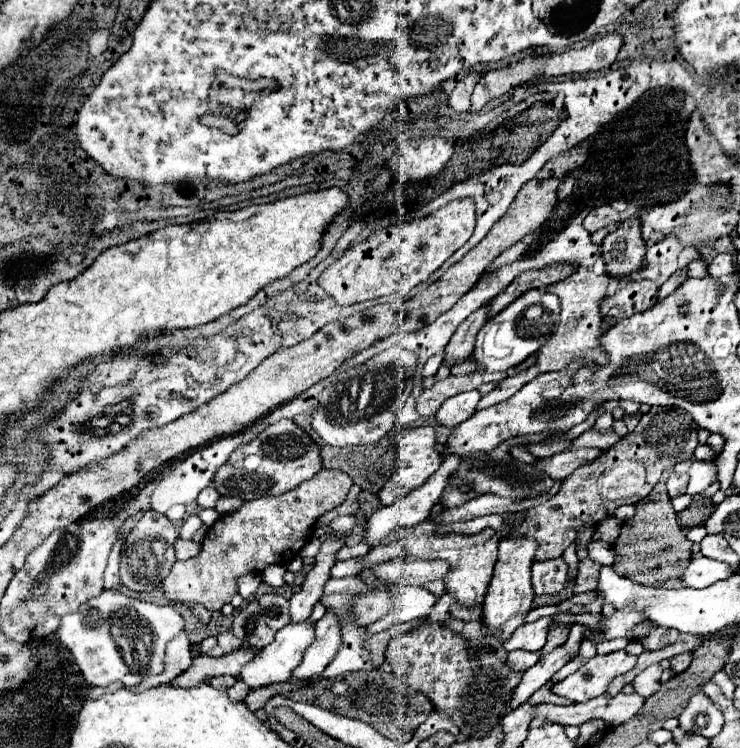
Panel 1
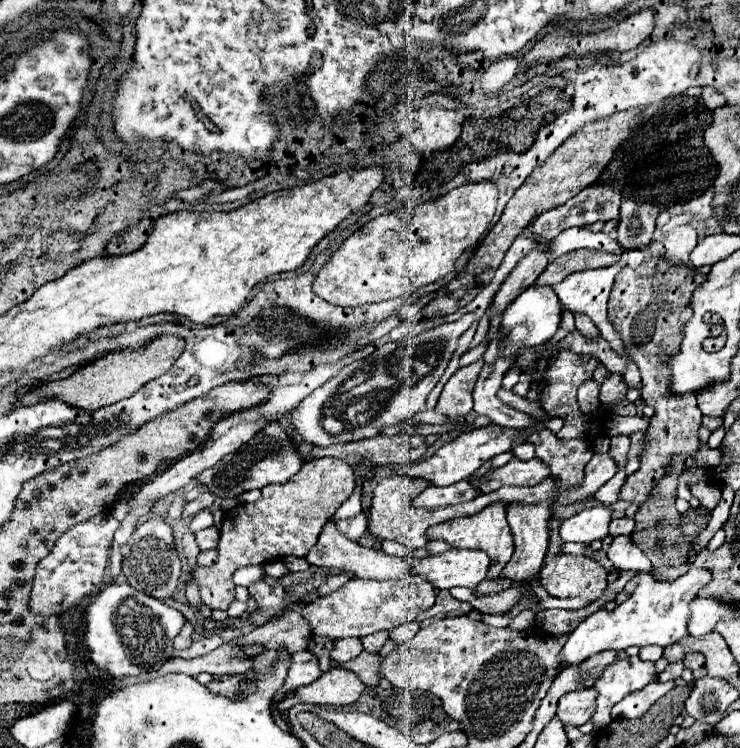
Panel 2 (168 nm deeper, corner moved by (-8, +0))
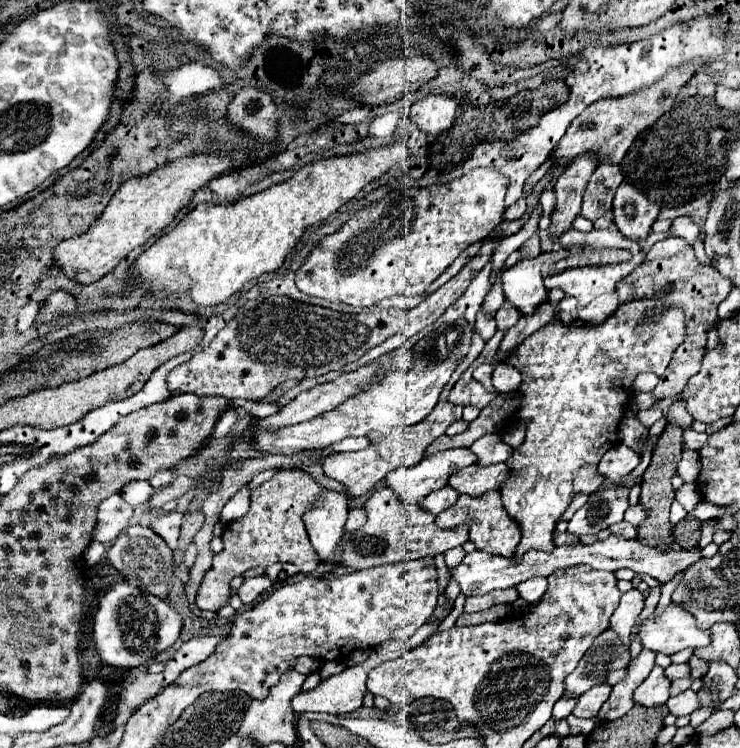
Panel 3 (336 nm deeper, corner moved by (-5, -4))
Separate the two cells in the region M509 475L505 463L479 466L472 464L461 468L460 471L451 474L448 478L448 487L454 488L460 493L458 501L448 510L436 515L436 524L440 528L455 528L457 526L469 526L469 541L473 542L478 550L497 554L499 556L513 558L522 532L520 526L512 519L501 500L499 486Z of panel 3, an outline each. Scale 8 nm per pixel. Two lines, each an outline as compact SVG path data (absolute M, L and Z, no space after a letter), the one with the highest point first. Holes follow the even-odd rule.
M505 463L487 466L472 464L451 474L448 478L448 487L454 488L460 494L481 496L493 488L499 489L508 475L509 471Z
M496 488L484 492L481 496L460 494L458 501L452 507L436 515L436 524L440 528L467 525L469 526L469 541L473 542L478 550L507 558L515 556L518 544L522 539L520 526L504 509L500 489Z

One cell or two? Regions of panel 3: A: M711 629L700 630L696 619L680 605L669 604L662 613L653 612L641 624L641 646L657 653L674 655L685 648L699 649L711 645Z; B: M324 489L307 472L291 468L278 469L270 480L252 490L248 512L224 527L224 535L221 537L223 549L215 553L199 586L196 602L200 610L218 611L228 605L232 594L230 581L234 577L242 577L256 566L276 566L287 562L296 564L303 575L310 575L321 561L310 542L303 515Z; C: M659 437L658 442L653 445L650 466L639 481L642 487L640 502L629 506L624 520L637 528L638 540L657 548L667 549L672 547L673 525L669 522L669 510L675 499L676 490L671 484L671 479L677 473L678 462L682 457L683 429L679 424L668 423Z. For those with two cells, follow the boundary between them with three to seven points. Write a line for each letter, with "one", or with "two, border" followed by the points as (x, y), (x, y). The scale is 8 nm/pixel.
A: one
B: one
C: two, border (639, 502), (646, 510), (647, 516), (637, 529)

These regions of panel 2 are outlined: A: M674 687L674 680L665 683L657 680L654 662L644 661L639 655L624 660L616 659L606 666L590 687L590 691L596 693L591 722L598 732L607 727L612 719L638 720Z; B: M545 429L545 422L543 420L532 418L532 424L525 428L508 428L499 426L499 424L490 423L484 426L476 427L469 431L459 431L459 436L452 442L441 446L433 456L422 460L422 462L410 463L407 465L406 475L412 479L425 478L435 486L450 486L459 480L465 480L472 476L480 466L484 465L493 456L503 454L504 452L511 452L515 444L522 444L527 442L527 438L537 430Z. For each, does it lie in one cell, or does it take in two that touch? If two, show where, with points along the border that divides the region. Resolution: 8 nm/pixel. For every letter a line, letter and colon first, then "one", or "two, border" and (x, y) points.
A: two, border (656, 680), (647, 683), (635, 691), (631, 691), (620, 699), (610, 709), (612, 718)
B: one

